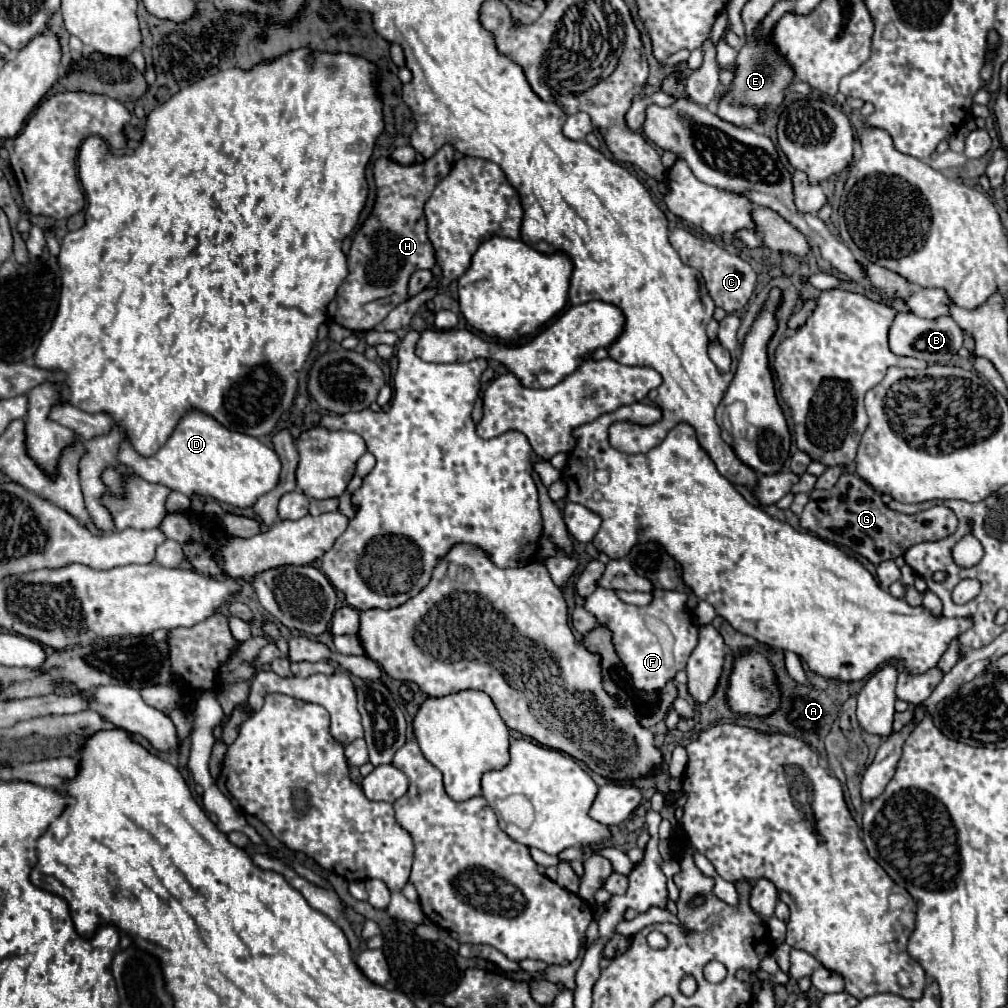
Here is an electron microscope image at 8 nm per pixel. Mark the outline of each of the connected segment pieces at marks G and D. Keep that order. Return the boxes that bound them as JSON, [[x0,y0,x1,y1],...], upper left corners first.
[[800,472,958,564],[120,410,280,508]]

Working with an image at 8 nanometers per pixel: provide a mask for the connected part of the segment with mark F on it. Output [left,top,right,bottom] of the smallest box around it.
[584,588,698,694]

